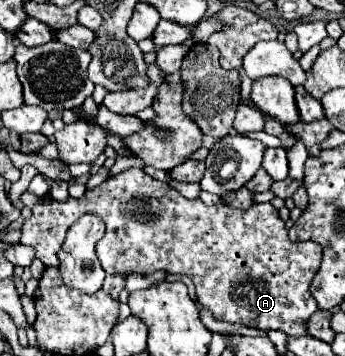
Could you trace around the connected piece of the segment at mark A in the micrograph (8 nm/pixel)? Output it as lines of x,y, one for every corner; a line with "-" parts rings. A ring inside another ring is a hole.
129,169
109,177
95,189
87,189
79,199
67,197
67,201
55,201
49,197
45,203
37,203
33,207
33,217
25,219
23,223
21,243
33,247
37,251
37,259
45,267
59,267
57,251
61,249
71,223
75,223
75,219
79,219
83,213
97,213
107,225
107,233
99,241
99,263
105,273
119,273
125,277
131,273
149,275
155,271
187,275
197,287
197,299
213,311
215,319
241,323
263,331
277,329
287,335
307,335
307,319
317,309
317,301
311,297
309,285
321,265
321,247
313,241
293,243
287,235
285,223
279,219
279,213
271,203
257,203
247,211
225,205
209,207
201,199
185,199
179,191
149,177
141,169
-
137,199
143,203
143,207
149,205
149,213
131,211
139,207
135,205

